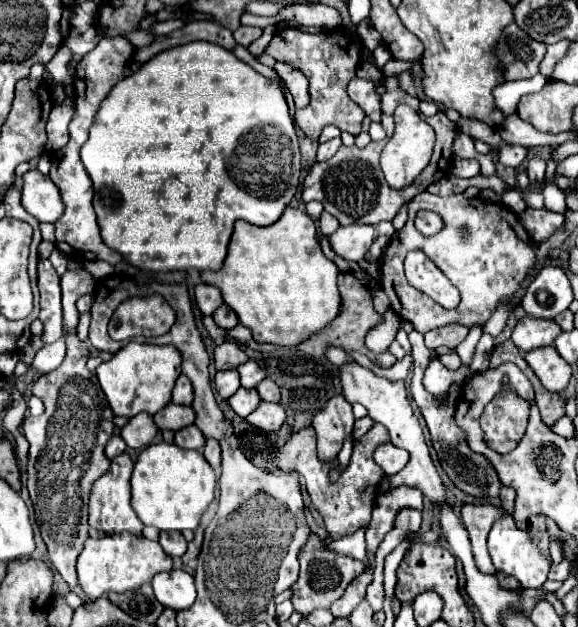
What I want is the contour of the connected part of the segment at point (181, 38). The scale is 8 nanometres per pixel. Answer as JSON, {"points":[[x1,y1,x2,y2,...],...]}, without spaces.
{"points":[[188,22,180,30,174,30,172,34,160,36,152,44,148,44,144,48,138,48,134,52,134,60,144,64,162,50,168,50,168,48,174,48,174,46,180,46,180,44,188,44,188,42,194,42,194,40,206,40,206,42,218,44,218,46,228,48,228,50,236,44,234,38,232,38,232,32,222,28,220,24,214,24,214,22]]}

